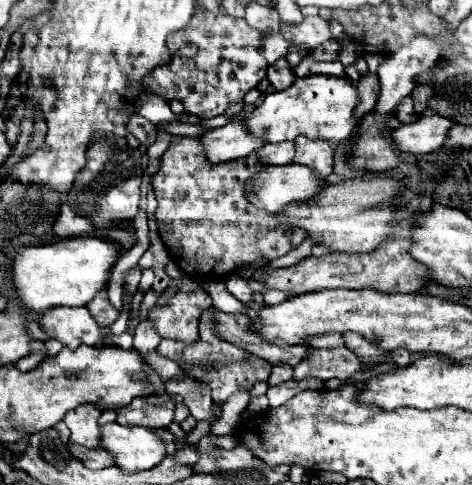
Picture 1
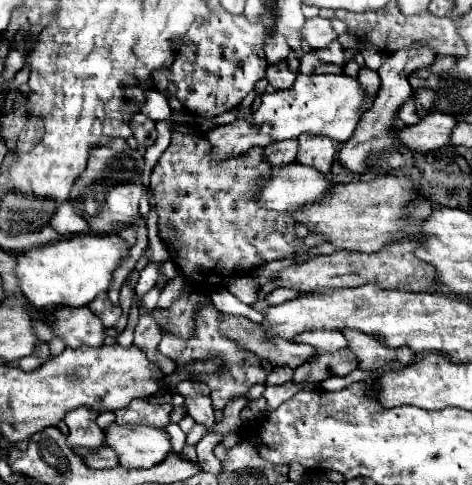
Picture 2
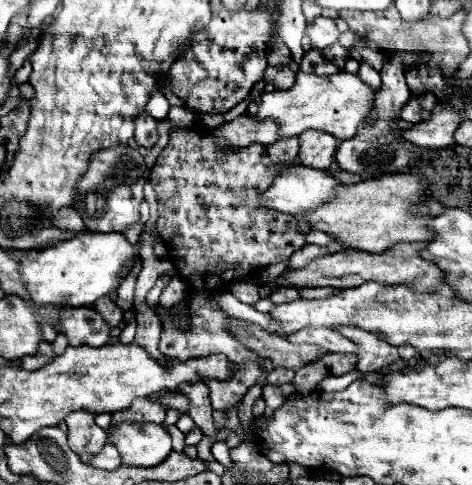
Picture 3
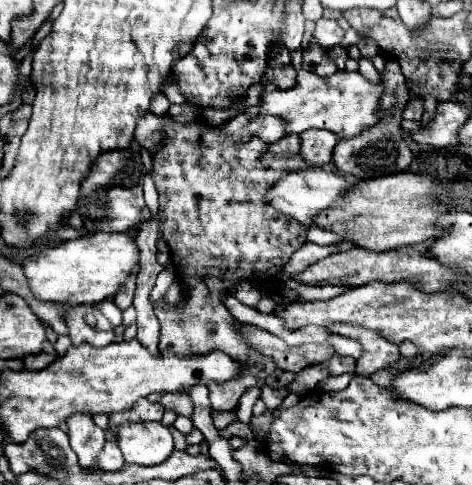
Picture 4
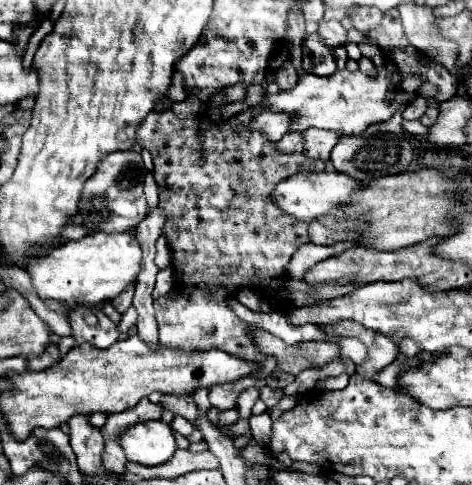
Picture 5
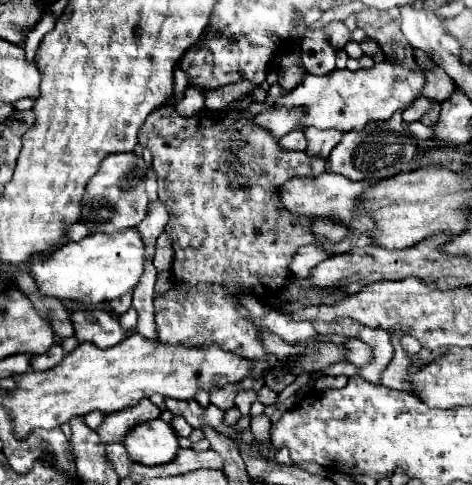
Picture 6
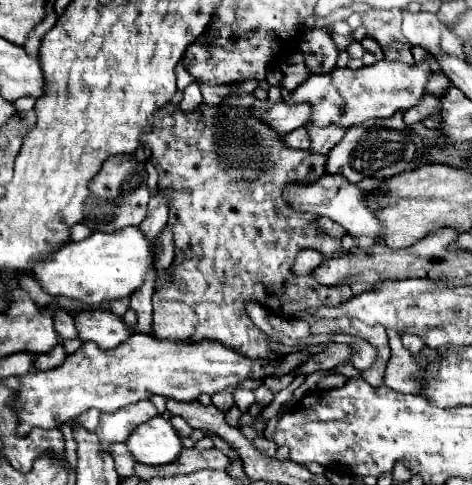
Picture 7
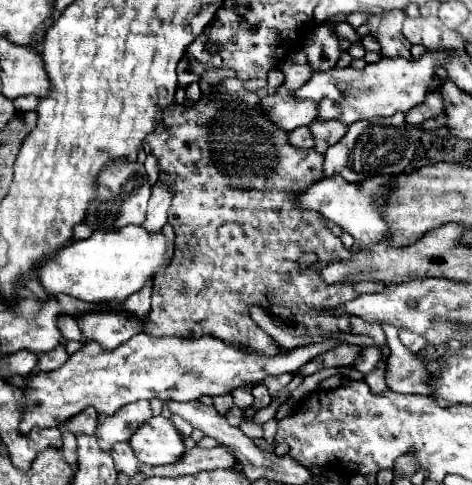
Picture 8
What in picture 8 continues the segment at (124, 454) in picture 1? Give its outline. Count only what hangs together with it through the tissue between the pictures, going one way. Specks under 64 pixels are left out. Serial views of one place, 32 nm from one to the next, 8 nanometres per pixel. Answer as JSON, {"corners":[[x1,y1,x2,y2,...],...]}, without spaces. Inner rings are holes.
{"corners":[[154,416,144,422,130,438,130,446,142,464,174,464,184,454,184,442,172,420]]}

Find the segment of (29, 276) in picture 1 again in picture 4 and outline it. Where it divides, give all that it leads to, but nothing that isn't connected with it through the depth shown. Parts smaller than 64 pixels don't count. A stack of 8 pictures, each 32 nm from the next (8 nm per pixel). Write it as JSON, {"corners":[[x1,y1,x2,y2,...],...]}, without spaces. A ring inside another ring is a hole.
{"corners":[[82,234,76,240,60,242,44,250,24,256,22,270,36,300,58,304,98,304,104,298,116,296,118,288,136,270,140,250,128,234]]}

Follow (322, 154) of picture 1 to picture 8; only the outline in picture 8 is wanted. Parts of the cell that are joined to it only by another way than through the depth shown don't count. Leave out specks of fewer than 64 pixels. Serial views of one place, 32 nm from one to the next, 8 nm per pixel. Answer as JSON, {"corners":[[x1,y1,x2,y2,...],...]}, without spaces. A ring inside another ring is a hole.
{"corners":[[328,120,328,124,312,122,312,124,308,124,308,128,314,138,314,150,320,154,324,154,332,144,336,144,348,130,348,126,336,124,336,120]]}

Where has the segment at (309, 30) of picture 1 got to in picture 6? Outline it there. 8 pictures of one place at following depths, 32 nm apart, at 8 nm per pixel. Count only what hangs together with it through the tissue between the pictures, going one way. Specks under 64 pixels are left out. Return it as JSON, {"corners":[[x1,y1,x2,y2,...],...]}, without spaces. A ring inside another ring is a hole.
{"corners":[[330,22,322,28,322,32,334,48,344,48,350,42,350,30,342,22]]}

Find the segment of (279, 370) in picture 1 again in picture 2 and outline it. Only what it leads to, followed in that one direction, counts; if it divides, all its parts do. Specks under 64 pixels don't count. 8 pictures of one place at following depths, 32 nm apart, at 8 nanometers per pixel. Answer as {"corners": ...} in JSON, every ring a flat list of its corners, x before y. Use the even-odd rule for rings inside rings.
{"corners":[[278,366,268,374,268,384,284,384,290,382,294,376,294,370,290,366]]}

